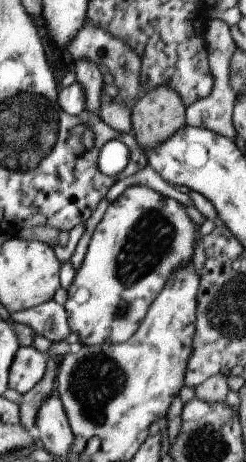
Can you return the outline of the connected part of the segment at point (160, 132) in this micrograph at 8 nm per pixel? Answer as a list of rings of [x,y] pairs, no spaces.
[[[156,87],[144,92],[131,112],[131,132],[143,150],[167,141],[185,125],[187,108],[171,88]]]

